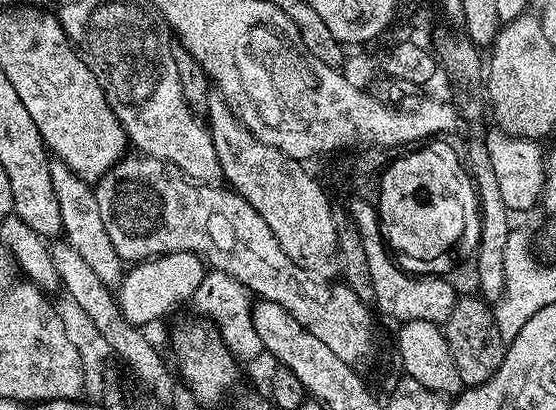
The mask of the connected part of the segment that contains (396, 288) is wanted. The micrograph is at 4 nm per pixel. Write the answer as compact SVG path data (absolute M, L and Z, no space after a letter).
M355 197L353 201L354 203L349 203L348 206L349 214L354 218L364 242L365 255L368 256L368 267L372 274L372 285L375 289L374 302L377 309L379 311L382 309L390 318L398 318L399 323L426 320L445 324L456 301L452 284L442 276L441 278L417 278L414 274L405 274L393 262L395 259L382 237L382 223L378 221L375 203L365 202L359 197Z

